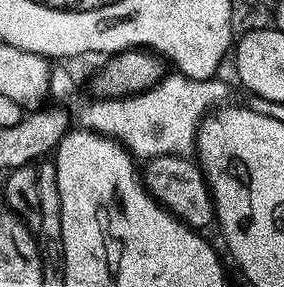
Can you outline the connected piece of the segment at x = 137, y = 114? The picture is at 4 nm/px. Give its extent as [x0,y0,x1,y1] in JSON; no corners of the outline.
[79,70,228,160]

